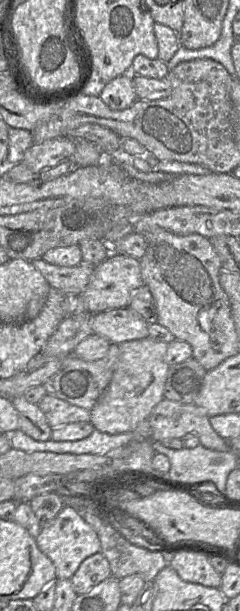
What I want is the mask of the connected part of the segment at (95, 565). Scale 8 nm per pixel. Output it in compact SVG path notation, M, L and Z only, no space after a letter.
M97 552L81 562L70 581L76 594L84 594L111 575L109 561Z

